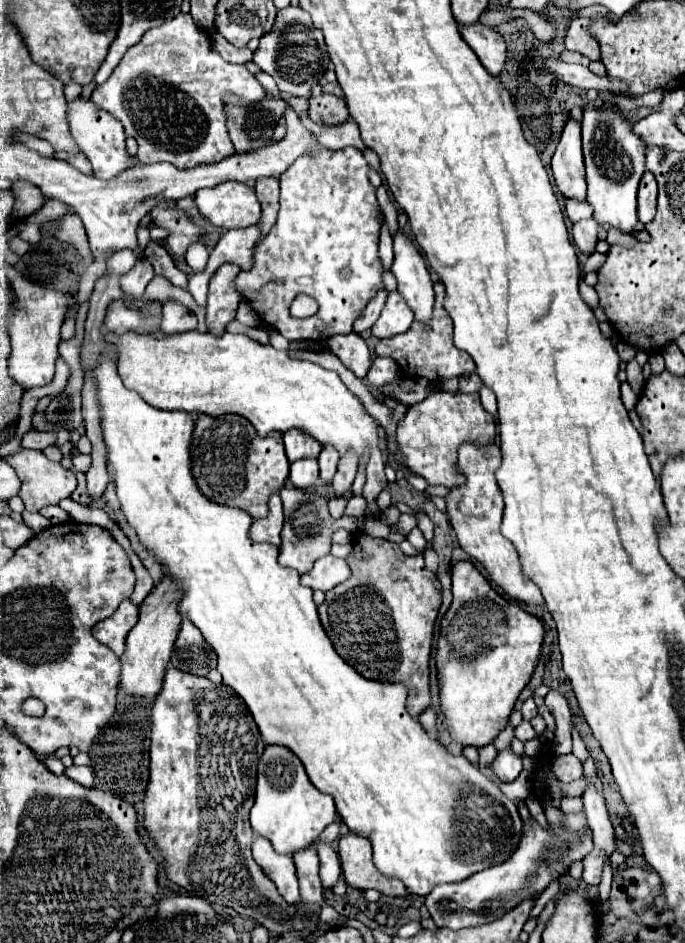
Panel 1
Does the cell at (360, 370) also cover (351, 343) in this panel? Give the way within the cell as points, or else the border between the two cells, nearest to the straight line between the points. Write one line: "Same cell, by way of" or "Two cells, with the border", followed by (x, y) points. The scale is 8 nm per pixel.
Same cell, by way of (360, 355)

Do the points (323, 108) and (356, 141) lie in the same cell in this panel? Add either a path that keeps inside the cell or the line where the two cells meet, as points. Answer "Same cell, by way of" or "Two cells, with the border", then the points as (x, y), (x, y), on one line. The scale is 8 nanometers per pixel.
Two cells, with the border (307, 115), (317, 125), (324, 125), (329, 127), (342, 125), (344, 124), (344, 122), (347, 122), (349, 120), (349, 117)

